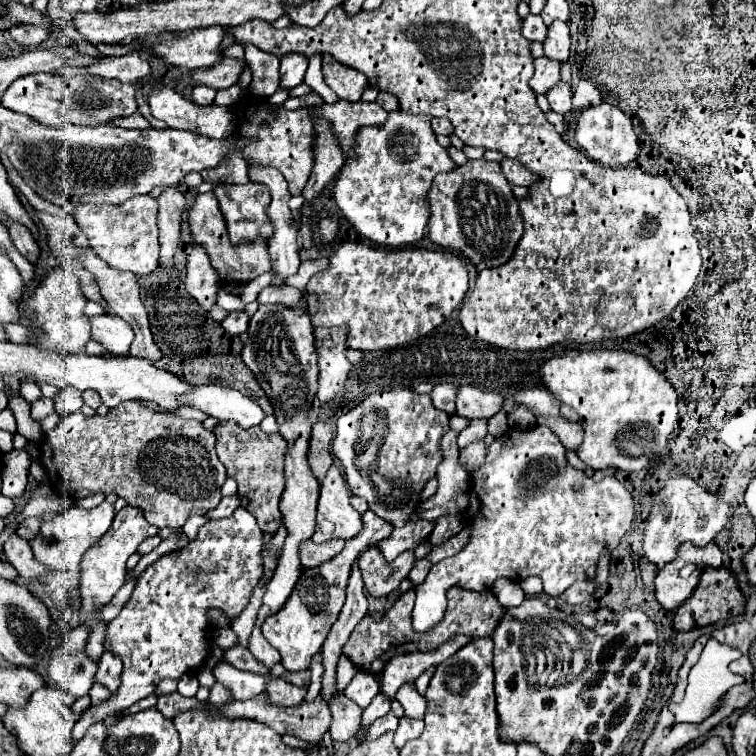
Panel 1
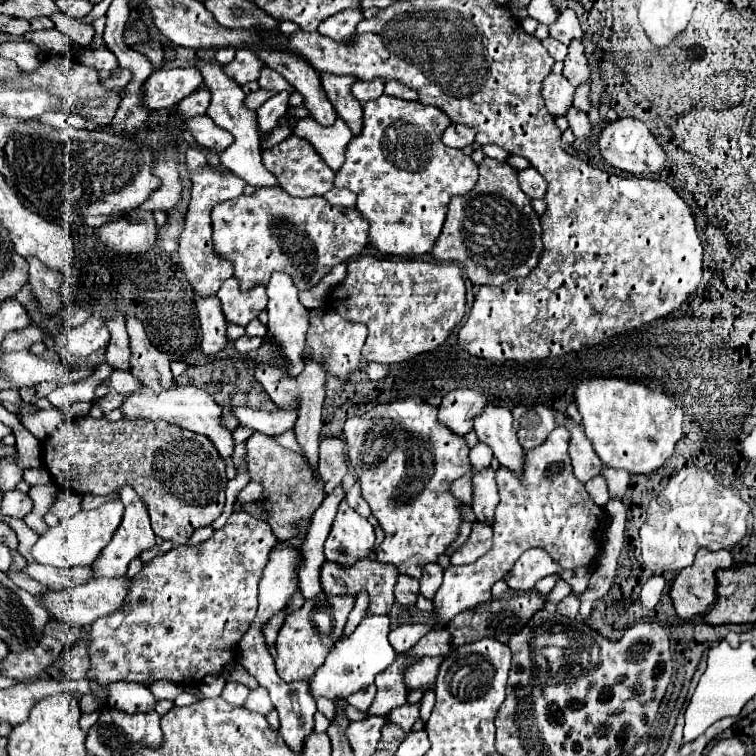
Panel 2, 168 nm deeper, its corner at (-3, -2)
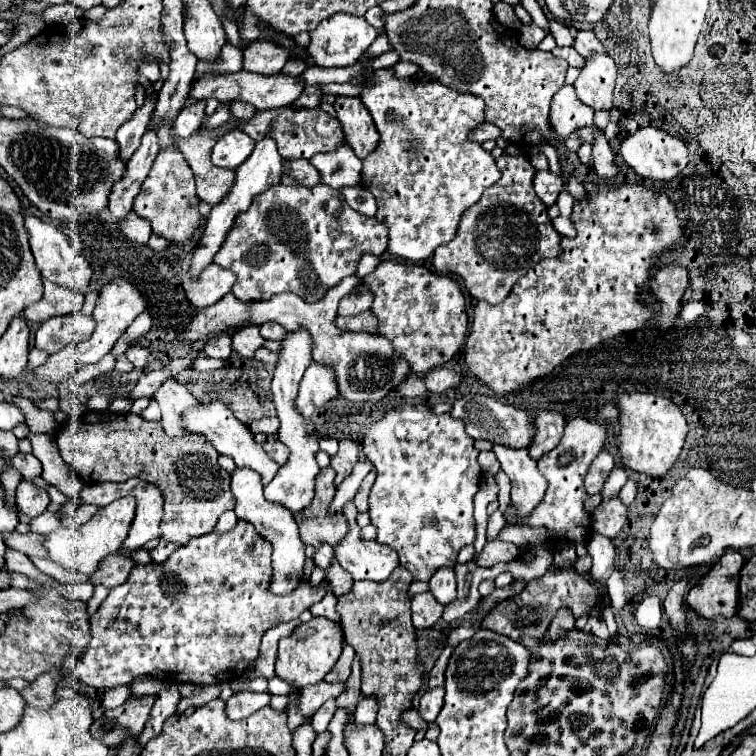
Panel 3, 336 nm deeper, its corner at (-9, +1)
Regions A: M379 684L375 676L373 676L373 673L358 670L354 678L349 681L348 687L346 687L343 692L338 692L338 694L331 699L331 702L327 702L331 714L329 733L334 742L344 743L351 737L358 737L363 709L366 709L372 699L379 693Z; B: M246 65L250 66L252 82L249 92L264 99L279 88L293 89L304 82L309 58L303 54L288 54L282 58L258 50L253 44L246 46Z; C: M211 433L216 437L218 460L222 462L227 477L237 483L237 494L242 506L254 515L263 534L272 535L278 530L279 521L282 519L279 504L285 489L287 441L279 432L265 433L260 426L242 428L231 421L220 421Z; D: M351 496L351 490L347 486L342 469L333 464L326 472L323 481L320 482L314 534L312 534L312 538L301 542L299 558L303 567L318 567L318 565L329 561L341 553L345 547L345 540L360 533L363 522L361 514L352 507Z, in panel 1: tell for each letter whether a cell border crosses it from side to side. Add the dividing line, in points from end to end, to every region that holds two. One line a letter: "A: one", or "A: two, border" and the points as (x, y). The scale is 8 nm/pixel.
A: two, border (343, 691), (352, 700), (362, 710)
B: two, border (280, 58), (278, 61), (280, 86)
C: one
D: two, border (311, 539), (321, 542), (340, 537), (344, 540)

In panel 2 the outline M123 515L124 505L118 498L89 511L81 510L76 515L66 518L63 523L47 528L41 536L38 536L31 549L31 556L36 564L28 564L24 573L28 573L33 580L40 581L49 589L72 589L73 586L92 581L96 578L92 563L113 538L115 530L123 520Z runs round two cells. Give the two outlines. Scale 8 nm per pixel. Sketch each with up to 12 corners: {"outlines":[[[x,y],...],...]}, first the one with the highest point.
{"outlines":[[[119,498],[47,528],[36,564],[92,565],[123,520]],[[28,564],[24,573],[49,589],[72,589],[96,578],[92,565],[59,569]]]}

